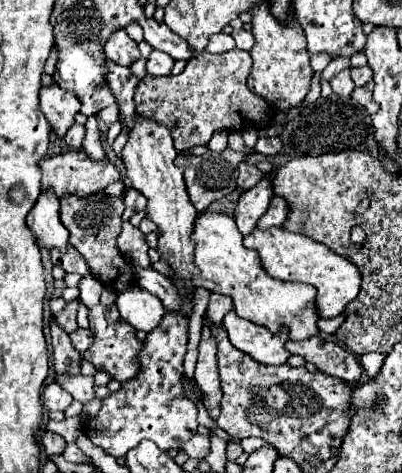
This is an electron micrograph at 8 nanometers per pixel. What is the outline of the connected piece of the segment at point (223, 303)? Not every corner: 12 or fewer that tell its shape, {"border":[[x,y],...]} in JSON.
{"border":[[220,293],[210,295],[206,311],[218,325],[234,303]]}

